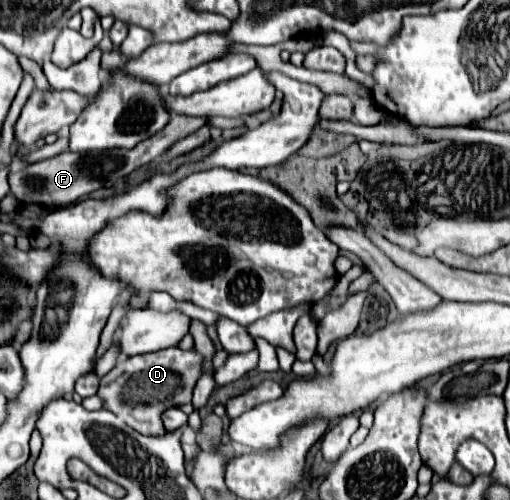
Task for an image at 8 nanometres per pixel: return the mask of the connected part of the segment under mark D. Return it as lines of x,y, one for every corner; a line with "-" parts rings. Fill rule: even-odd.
178,346
164,348
134,358
122,358
116,368
100,380
98,396
104,400
106,410
120,416
128,426
132,426
140,434
160,436
166,432
160,414
166,412
166,408
192,402
192,390
200,374
202,356
198,356
194,350
182,352

